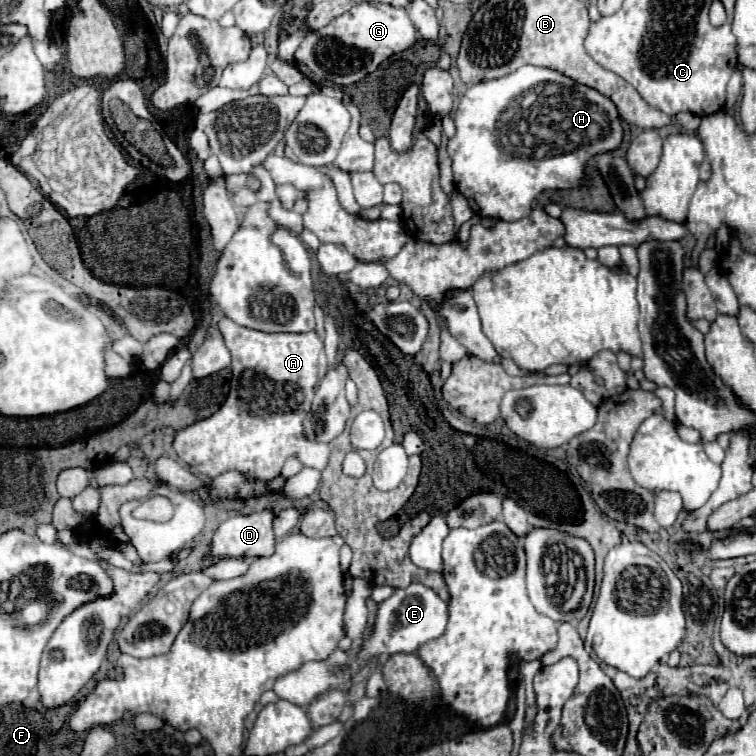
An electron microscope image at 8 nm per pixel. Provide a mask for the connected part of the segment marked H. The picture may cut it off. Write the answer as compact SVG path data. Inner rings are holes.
M522 66L518 68L516 72L508 74L508 76L502 76L502 78L496 78L496 80L484 80L484 82L478 82L474 86L470 86L466 90L466 94L462 96L460 104L458 104L458 110L456 110L456 116L454 116L454 124L456 124L456 134L448 140L448 156L452 158L452 174L454 174L454 186L456 190L468 200L470 208L474 210L474 214L478 216L488 216L488 218L496 218L496 220L506 220L506 222L514 222L514 220L520 220L520 218L526 218L530 216L532 212L532 200L542 192L542 190L556 190L556 188L574 188L582 182L582 174L584 174L584 166L586 162L594 156L594 152L606 152L606 150L614 150L620 140L622 140L622 124L620 124L620 116L616 112L616 106L610 98L606 98L604 94L584 86L584 84L578 84L576 80L552 70L552 68L544 68L544 66ZM508 122L512 124L514 128L514 122L522 122L524 124L524 140L510 140L506 134L508 134Z

